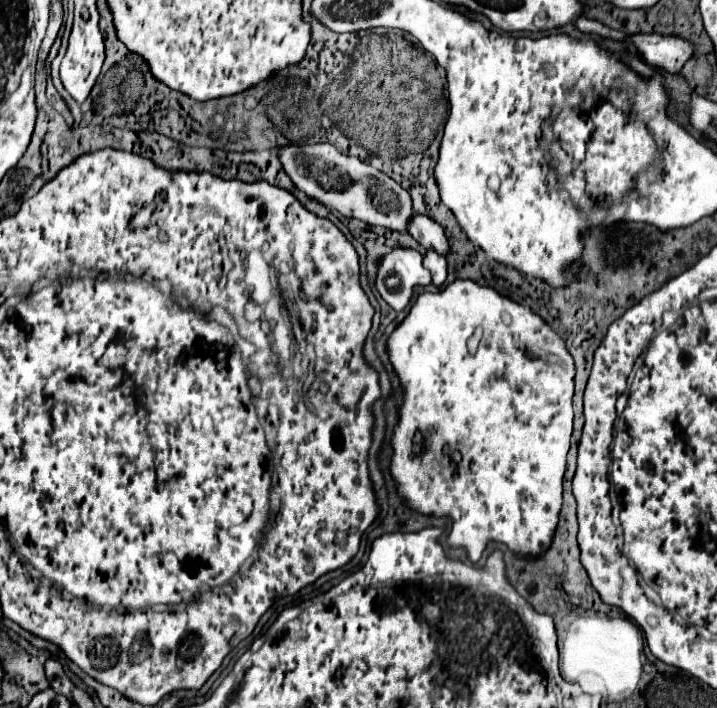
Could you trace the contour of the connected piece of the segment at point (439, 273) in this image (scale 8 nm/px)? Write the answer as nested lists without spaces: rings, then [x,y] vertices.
[[[426,252],[426,256],[424,256],[424,266],[432,272],[432,284],[440,288],[440,286],[446,282],[446,276],[448,276],[446,258],[444,258],[444,256],[438,256],[436,252]]]

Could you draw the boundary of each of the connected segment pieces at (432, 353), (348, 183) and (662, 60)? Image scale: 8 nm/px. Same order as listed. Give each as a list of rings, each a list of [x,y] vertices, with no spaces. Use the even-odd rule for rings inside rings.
[[[456,280],[448,284],[442,292],[436,292],[436,294],[424,292],[418,296],[418,300],[410,308],[410,314],[388,338],[388,352],[390,352],[392,366],[404,386],[404,404],[400,408],[400,424],[396,426],[396,432],[392,438],[394,456],[392,456],[392,468],[390,468],[394,480],[398,482],[400,496],[406,500],[410,508],[422,514],[434,514],[434,516],[450,514],[454,524],[448,536],[448,544],[452,548],[464,546],[472,562],[478,562],[484,546],[490,540],[502,542],[514,552],[520,552],[526,556],[538,556],[550,544],[554,528],[558,524],[558,514],[562,506],[562,476],[564,476],[566,454],[568,454],[570,436],[572,436],[572,420],[574,420],[574,412],[572,412],[574,362],[564,342],[560,340],[560,336],[554,334],[546,326],[546,322],[538,314],[534,314],[530,308],[520,306],[518,302],[500,296],[494,288],[478,286],[472,280]],[[476,328],[482,328],[484,338],[480,340],[476,354],[470,354],[466,342],[474,334]]]
[[[332,144],[286,146],[280,148],[280,162],[292,182],[310,198],[320,200],[326,208],[338,210],[342,216],[358,218],[370,226],[382,226],[396,232],[408,232],[408,220],[414,216],[410,194],[384,172],[364,164],[348,154],[338,152]]]
[[[634,34],[630,38],[638,52],[642,54],[644,62],[660,66],[666,72],[680,72],[684,64],[694,56],[696,46],[694,42],[680,38],[676,34],[672,36],[660,36],[660,34]]]

